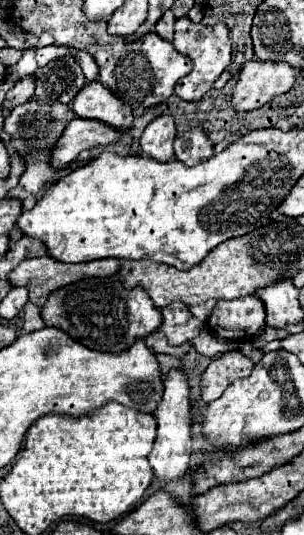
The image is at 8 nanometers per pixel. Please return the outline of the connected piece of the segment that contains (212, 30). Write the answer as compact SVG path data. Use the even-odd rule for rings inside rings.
M183 16L175 22L175 48L189 56L193 62L193 70L183 76L175 84L175 94L183 100L201 100L201 96L213 86L213 82L221 76L221 72L229 66L231 62L231 44L229 44L229 28L225 22L219 22L215 26L205 26L205 24L195 24L191 18Z

